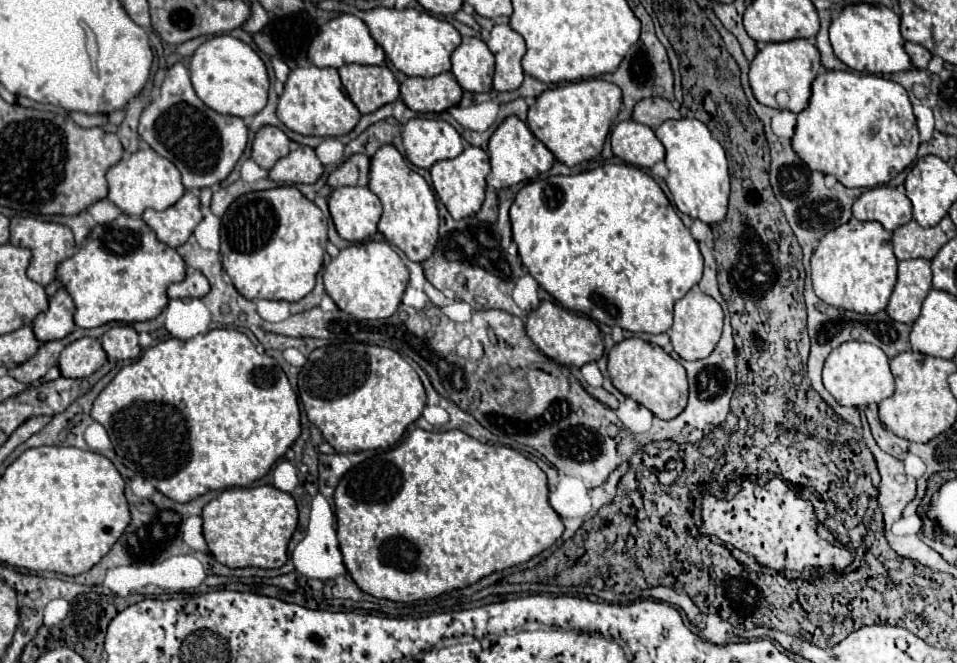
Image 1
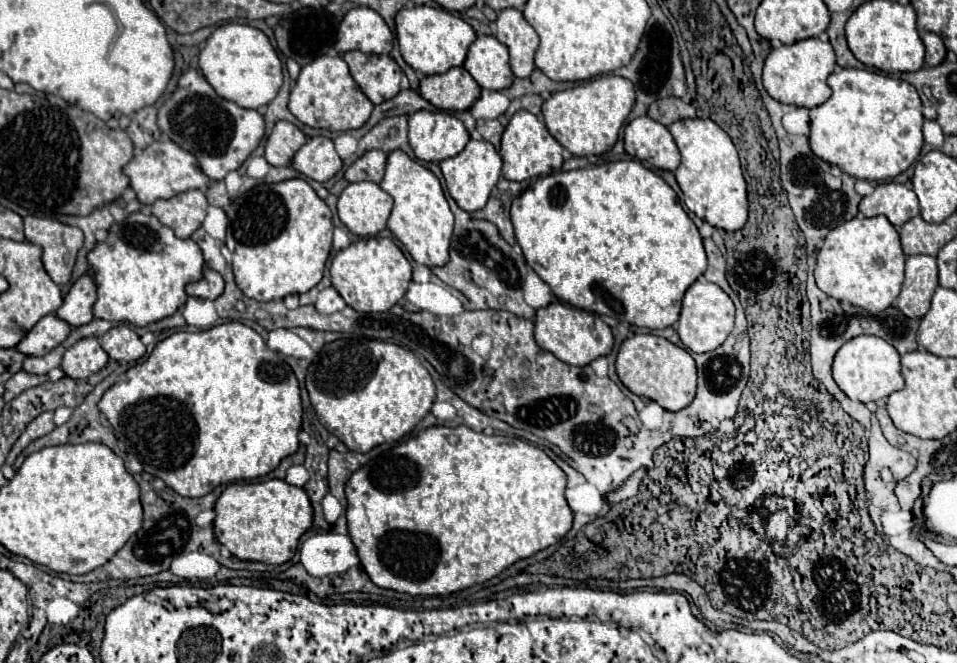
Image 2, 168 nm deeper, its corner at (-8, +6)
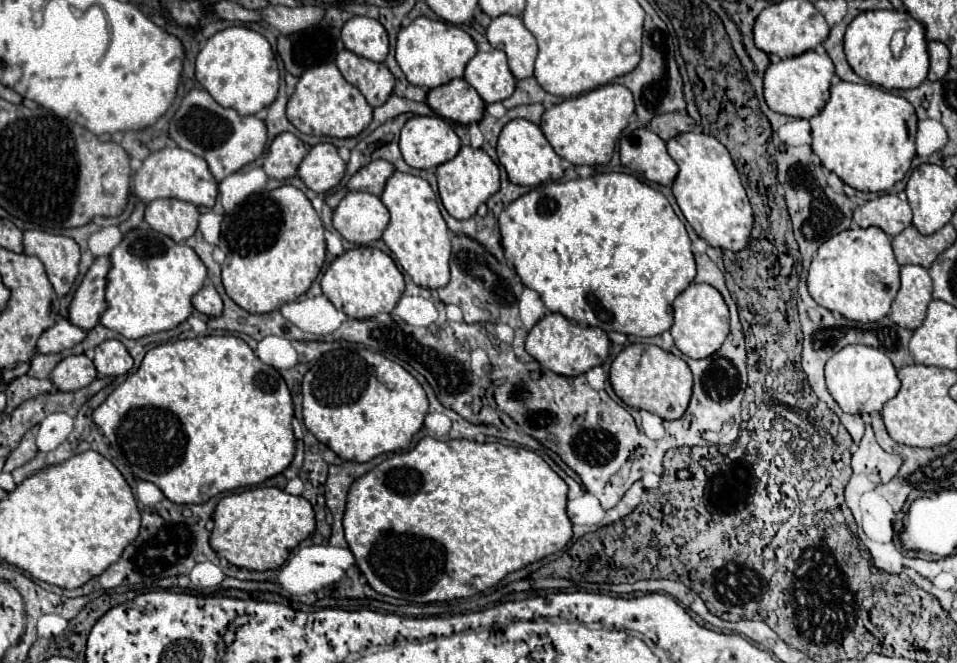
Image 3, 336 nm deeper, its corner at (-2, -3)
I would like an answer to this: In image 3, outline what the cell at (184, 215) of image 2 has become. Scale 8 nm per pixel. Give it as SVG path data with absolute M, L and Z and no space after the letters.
M155 199L145 209L145 221L157 233L165 233L173 241L189 239L199 221L199 209L179 199Z

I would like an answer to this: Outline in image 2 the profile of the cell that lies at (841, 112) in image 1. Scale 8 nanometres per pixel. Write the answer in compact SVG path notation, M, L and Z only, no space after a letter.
M837 68L827 78L827 84L833 90L831 98L809 112L811 114L809 146L813 154L817 154L821 160L829 164L839 166L845 174L863 180L895 178L917 160L923 148L923 114L921 114L921 98L909 82L871 70Z

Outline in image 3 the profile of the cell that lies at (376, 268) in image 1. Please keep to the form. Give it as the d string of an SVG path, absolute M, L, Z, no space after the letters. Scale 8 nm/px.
M357 247L337 257L321 277L323 295L347 317L371 319L379 313L391 313L403 295L405 281L395 261L377 247Z

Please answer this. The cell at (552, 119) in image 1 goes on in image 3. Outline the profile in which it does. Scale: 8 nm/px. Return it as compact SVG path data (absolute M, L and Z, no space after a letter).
M617 83L601 85L579 97L565 99L543 113L541 129L555 153L573 165L603 165L609 163L621 131L627 127L635 111L633 95Z

